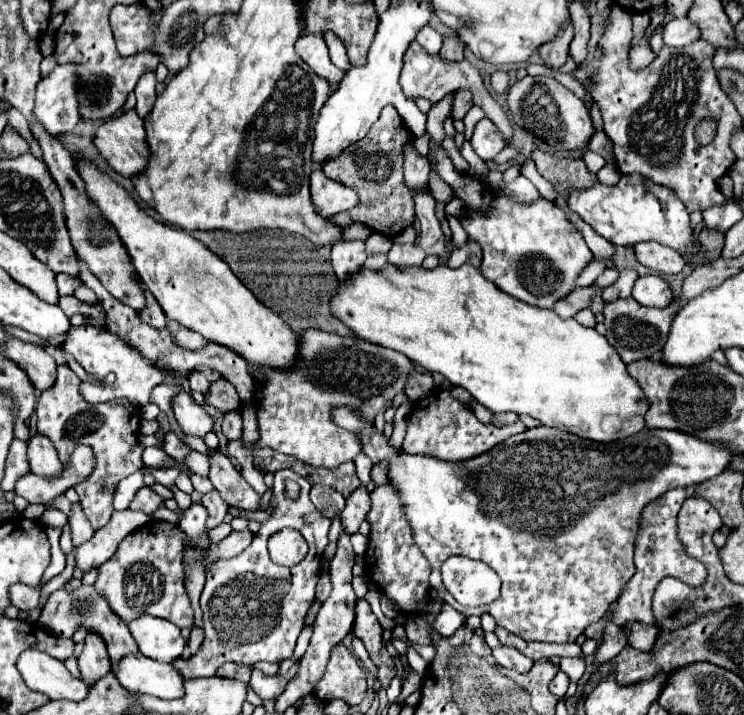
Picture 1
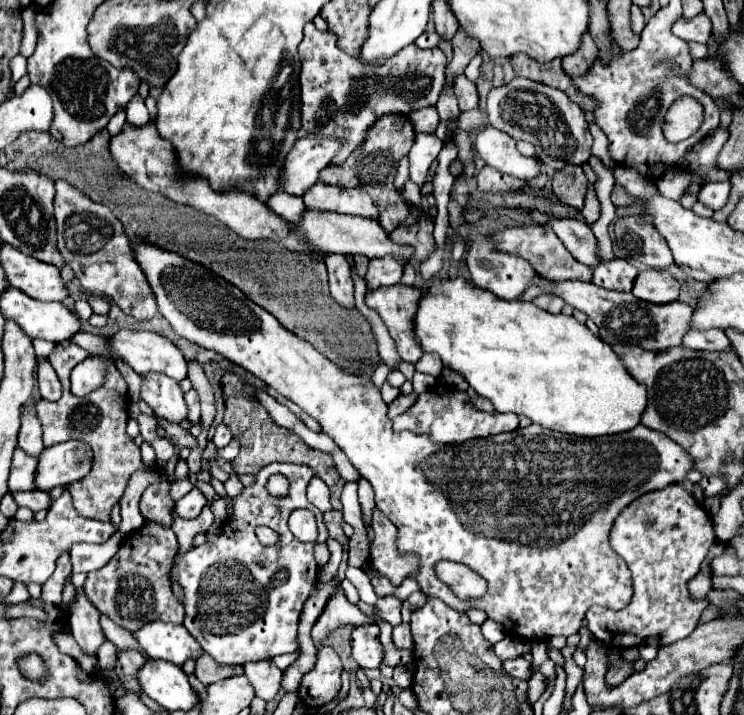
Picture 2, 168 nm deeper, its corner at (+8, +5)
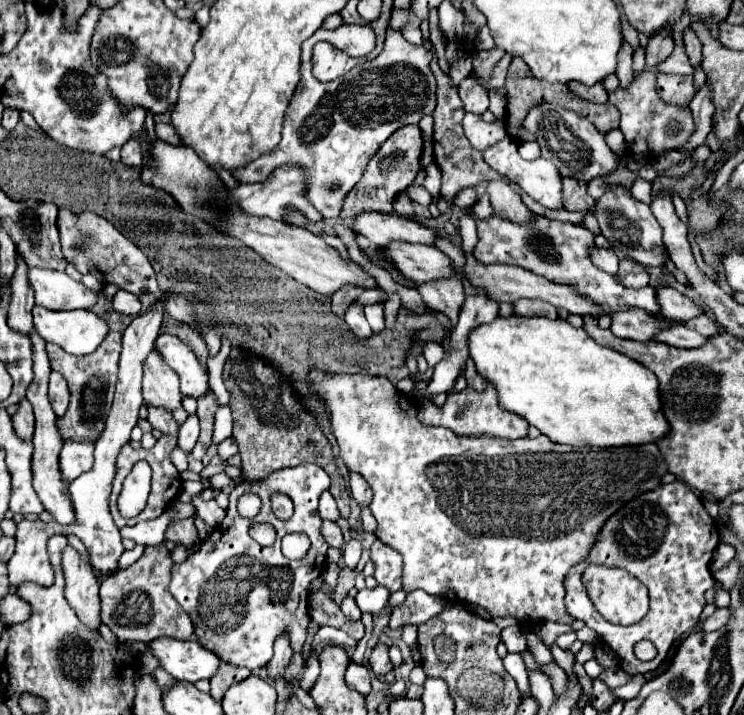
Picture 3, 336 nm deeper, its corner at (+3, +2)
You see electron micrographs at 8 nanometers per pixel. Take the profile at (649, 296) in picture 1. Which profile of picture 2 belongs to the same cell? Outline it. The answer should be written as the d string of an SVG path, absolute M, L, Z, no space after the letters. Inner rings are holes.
M643 270L639 272L631 290L639 300L651 304L669 304L679 296L679 282L665 270Z

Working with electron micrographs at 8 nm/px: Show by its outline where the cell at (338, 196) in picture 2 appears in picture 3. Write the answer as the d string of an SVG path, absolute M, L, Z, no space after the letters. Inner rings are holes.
M360 211L358 215L354 215L352 231L358 239L366 239L356 241L364 251L368 247L384 247L390 239L434 245L434 239L438 237L438 231L420 225L410 217L378 211Z

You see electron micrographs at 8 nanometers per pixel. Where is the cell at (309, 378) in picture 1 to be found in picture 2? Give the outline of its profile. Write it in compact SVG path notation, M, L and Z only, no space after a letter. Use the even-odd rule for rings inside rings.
M233 474L233 476L229 476L225 482L223 482L223 486L225 486L225 492L227 492L227 496L229 498L235 498L241 490L243 490L243 484L239 482L239 478Z

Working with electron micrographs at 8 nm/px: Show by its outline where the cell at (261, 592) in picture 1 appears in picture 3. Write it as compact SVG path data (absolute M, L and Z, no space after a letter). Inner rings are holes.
M314 463L278 469L262 481L236 485L230 493L230 505L226 509L224 521L210 533L198 553L192 553L184 563L172 567L170 593L190 615L198 641L216 653L222 663L248 667L252 671L260 669L272 659L274 641L280 635L288 637L294 653L302 653L310 625L310 581L322 575L326 563L328 543L320 531L322 517L318 515L318 497L328 487L328 473ZM246 491L258 493L262 497L262 511L254 517L254 521L240 517L236 511L236 501ZM274 493L284 493L294 503L294 515L286 523L278 521L272 513L270 497ZM254 523L274 525L278 533L276 543L270 547L256 543L248 533L250 525ZM286 533L308 535L310 549L302 559L290 561L282 555L280 539Z

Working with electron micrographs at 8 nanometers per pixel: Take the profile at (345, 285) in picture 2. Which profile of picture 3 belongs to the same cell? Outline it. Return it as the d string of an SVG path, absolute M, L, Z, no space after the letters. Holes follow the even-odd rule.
M352 301L352 303L348 305L348 309L346 309L346 313L344 313L344 321L346 321L346 325L350 327L350 331L354 331L358 337L366 339L366 337L372 335L372 329L370 329L366 317L364 317L364 307L362 307L360 303Z

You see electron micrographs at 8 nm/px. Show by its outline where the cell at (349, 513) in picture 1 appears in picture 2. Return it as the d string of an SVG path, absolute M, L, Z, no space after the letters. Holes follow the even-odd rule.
M331 510L331 512L325 514L325 526L327 526L327 530L329 530L329 536L335 538L337 542L345 544L345 542L347 542L347 536L345 536L341 524L343 524L343 514L341 514L341 512Z

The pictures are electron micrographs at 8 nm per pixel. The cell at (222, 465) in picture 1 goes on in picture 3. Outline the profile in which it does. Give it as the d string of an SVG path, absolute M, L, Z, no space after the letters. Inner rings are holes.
M148 407L148 421L154 429L160 429L164 435L174 435L178 437L178 423L174 421L174 417L166 411L166 409L154 409Z

